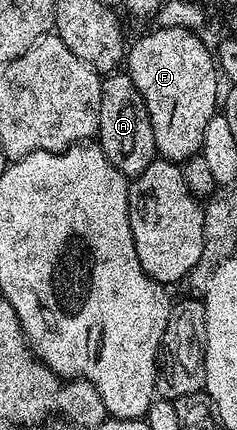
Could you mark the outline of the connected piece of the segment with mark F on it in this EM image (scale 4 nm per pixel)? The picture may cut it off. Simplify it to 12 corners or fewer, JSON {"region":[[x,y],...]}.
{"region":[[194,29],[130,43],[158,157],[203,149],[221,74]]}

